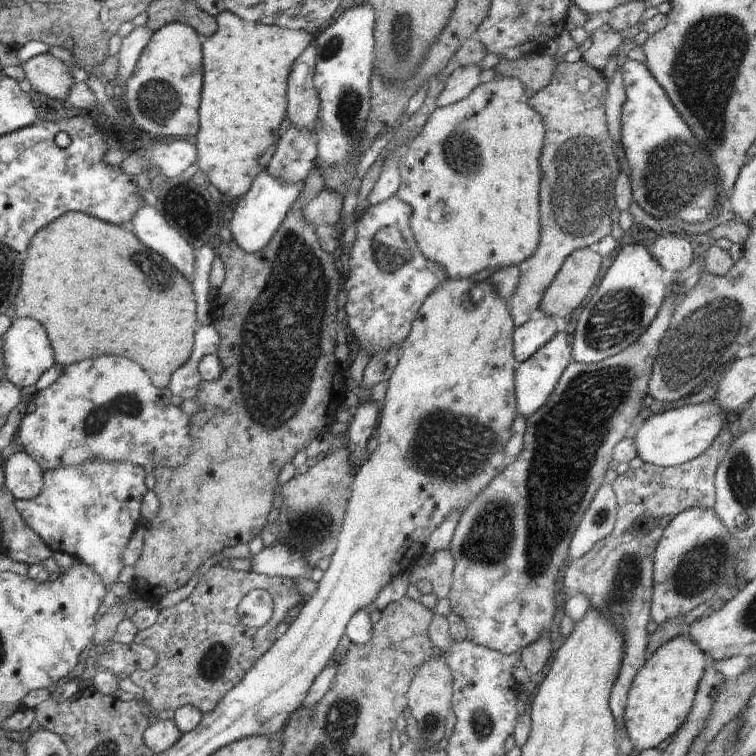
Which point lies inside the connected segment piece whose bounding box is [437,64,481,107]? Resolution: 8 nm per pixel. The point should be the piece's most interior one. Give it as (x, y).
(462, 81)

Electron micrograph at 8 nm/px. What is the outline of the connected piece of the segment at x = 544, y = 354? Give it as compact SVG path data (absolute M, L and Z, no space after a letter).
M563 329L557 332L546 344L543 344L528 360L517 364L515 374L515 395L517 414L525 419L533 415L554 392L564 369L573 362L571 349L567 342L568 335Z

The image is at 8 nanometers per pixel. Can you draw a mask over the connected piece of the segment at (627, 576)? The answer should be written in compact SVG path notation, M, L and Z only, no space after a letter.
M730 419L724 428L718 433L716 440L700 456L691 461L675 467L659 467L645 463L639 469L618 475L611 484L617 496L617 517L613 531L602 540L592 546L584 556L571 559L562 570L563 592L569 596L584 594L590 600L590 608L601 613L608 621L619 629L623 640L623 655L621 667L617 679L611 688L609 705L614 715L617 736L619 741L627 738L623 725L624 709L626 708L627 692L636 676L636 673L644 666L647 659L646 647L648 644L648 632L646 626L651 619L651 602L653 599L653 556L661 539L664 529L670 521L681 512L694 507L712 509L715 503L715 474L722 459L726 456L731 442L735 437L734 423Z

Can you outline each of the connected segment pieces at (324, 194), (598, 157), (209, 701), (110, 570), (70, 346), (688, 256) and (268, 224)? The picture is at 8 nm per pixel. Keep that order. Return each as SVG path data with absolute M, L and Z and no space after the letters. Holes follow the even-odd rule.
M328 189L318 193L303 207L306 220L315 227L318 225L334 226L341 220L343 200L343 196L335 193L335 190Z
M580 59L575 63L563 61L557 64L550 82L532 94L529 105L542 116L546 134L541 150L542 184L539 186L540 240L536 252L519 268L519 283L509 305L513 323L517 327L538 313L540 301L567 256L576 249L585 249L610 234L610 210L614 208L614 180L618 178L618 162L614 158L614 146L610 136L605 111L607 82L598 69Z
M219 565L213 566L208 571L199 578L198 584L196 585L193 592L183 601L174 605L173 607L160 608L158 620L156 624L153 624L151 627L145 629L138 629L137 633L134 636L133 642L136 644L141 644L144 646L149 646L156 652L157 661L156 664L149 671L136 671L129 675L129 678L136 684L136 686L141 686L144 688L144 706L151 713L156 710L176 710L177 708L183 707L184 705L192 705L196 708L199 708L203 713L211 713L222 700L222 697L230 690L233 689L243 678L244 675L256 664L256 661L265 653L270 650L270 647L274 644L274 641L277 639L278 633L276 631L276 626L280 624L286 618L286 615L295 613L295 611L303 604L304 598L300 593L295 589L295 582L288 577L269 577L268 575L263 575L262 573L254 573L252 571L235 571L231 568L224 568ZM262 589L266 592L272 594L273 597L273 614L271 619L261 626L260 628L247 627L245 624L242 624L242 621L239 619L237 608L239 602L242 600L243 596L246 596L251 590Z
M87 460L76 466L45 470L42 490L30 500L15 498L14 506L24 522L48 548L56 552L68 553L91 566L108 590L109 586L119 581L120 571L125 567L122 563L122 549L128 544L132 533L143 523L141 502L148 491L144 483L145 478L144 467L138 465L124 461Z
M68 211L44 226L44 228L41 228L31 238L30 244L23 254L22 262L21 285L13 304L15 316L18 319L30 317L38 320L45 328L47 337L51 342L55 362L63 368L69 367L74 362L80 362L80 360L96 356L96 328L98 328L98 356L116 354L116 356L130 358L130 360L133 360L144 369L144 372L146 372L156 388L166 389L172 373L188 362L193 351L195 334L199 327L197 301L195 300L193 286L165 258L162 258L156 251L152 252L151 248L144 246L142 241L138 240L138 237L129 228L104 222L95 216L80 211Z
M658 232L658 237L650 247L651 255L657 263L670 272L678 272L691 265L695 259L691 238L680 233Z
M266 169L259 172L251 182L250 190L238 202L233 218L227 221L233 240L247 253L261 251L270 242L292 203L298 198L302 183L282 183L275 179Z

